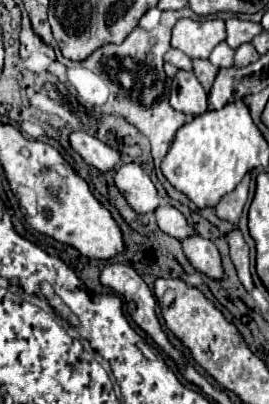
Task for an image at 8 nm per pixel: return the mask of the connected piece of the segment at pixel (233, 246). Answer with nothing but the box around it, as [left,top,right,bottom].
[228,227,252,291]

